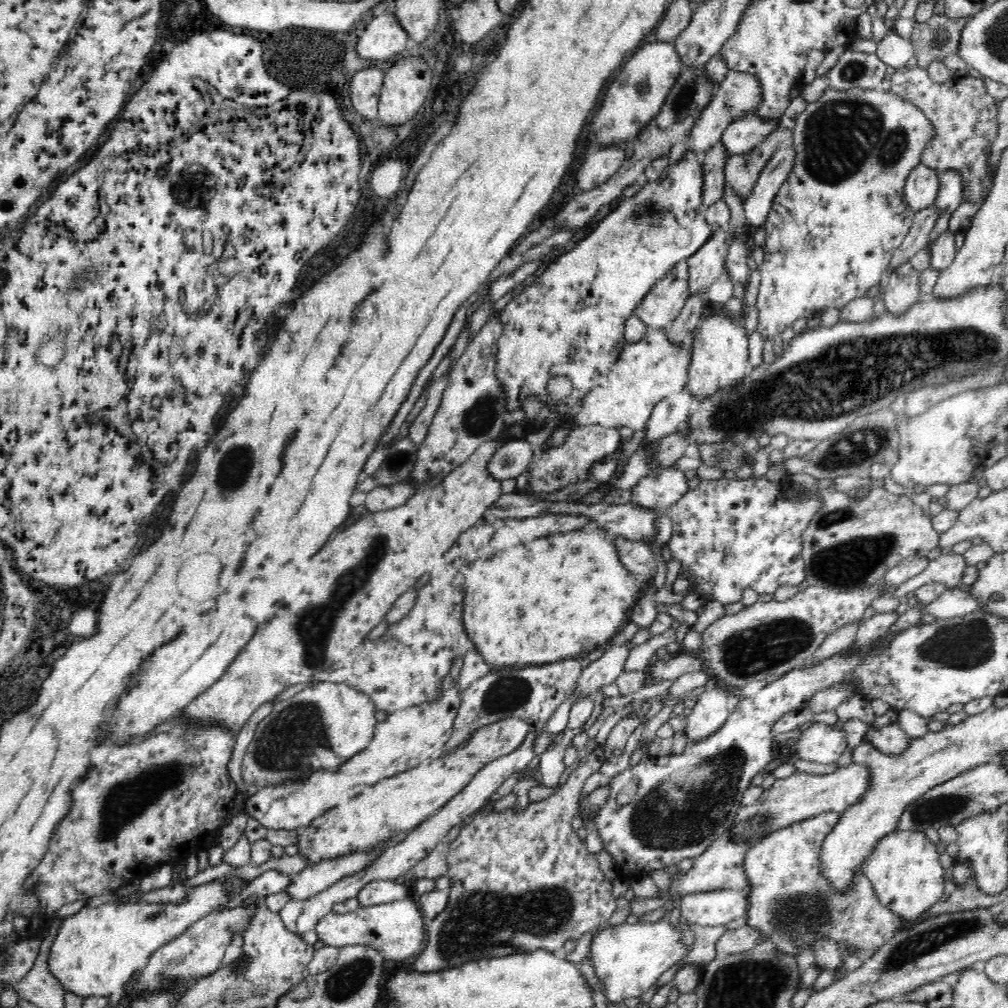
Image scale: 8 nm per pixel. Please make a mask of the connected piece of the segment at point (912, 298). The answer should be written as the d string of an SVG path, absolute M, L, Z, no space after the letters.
M911 261L897 266L884 283L882 297L886 311L901 315L920 297L919 272Z

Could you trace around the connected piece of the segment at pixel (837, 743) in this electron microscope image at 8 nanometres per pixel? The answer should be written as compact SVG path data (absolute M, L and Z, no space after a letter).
M813 723L800 733L796 744L796 757L818 764L832 764L846 750L846 733L833 725Z

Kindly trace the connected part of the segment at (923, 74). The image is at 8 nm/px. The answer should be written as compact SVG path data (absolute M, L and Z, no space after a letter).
M899 67L895 74L890 77L892 82L891 91L898 94L903 100L920 108L921 112L934 125L935 138L925 147L920 157L920 163L939 172L946 169L954 169L962 175L962 201L970 199L973 203L983 203L993 185L994 172L991 172L988 164L988 149L998 136L998 102L988 93L985 82L980 78L972 78L967 75L958 74L946 83L939 84L931 80L924 68Z

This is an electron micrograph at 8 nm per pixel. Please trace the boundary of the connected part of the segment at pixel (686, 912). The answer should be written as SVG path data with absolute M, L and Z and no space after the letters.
M732 889L686 894L680 900L680 916L700 926L725 926L748 912L746 894Z

